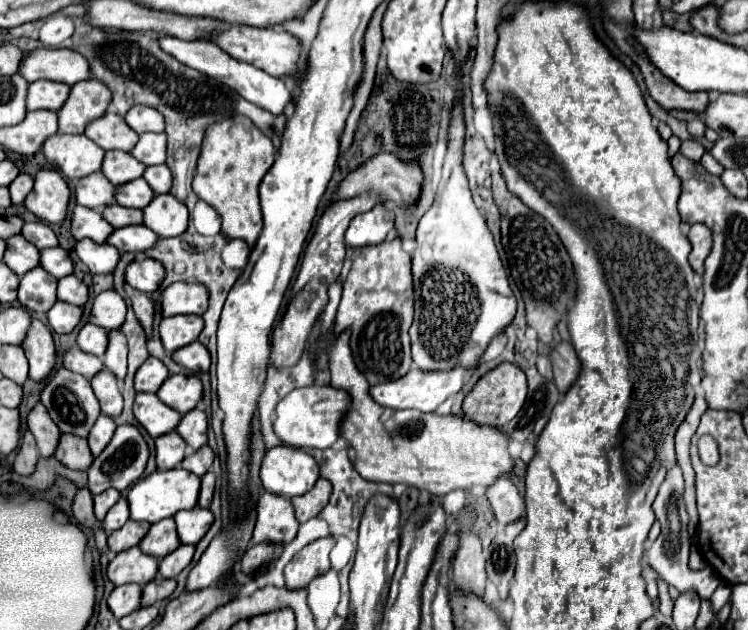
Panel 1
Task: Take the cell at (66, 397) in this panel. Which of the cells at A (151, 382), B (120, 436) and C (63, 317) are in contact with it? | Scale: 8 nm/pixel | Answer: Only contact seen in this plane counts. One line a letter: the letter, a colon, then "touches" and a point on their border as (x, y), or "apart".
A: apart
B: apart
C: apart

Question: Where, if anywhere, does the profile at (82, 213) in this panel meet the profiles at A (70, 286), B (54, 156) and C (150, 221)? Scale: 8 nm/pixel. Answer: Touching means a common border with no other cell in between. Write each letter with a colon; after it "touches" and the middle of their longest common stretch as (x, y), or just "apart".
A: apart
B: apart
C: apart

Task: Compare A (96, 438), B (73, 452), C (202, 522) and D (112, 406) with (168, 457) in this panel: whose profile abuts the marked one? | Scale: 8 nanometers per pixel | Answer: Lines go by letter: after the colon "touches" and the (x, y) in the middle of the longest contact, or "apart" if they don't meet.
A: apart
B: apart
C: apart
D: apart

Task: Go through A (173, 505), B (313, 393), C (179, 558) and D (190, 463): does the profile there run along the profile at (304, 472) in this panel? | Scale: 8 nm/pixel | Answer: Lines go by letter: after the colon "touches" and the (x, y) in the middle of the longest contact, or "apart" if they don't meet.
A: apart
B: touches (292, 446)
C: apart
D: apart

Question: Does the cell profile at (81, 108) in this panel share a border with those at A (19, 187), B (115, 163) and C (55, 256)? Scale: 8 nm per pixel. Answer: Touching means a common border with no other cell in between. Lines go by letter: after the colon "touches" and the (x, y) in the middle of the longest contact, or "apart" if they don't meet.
A: apart
B: apart
C: apart

